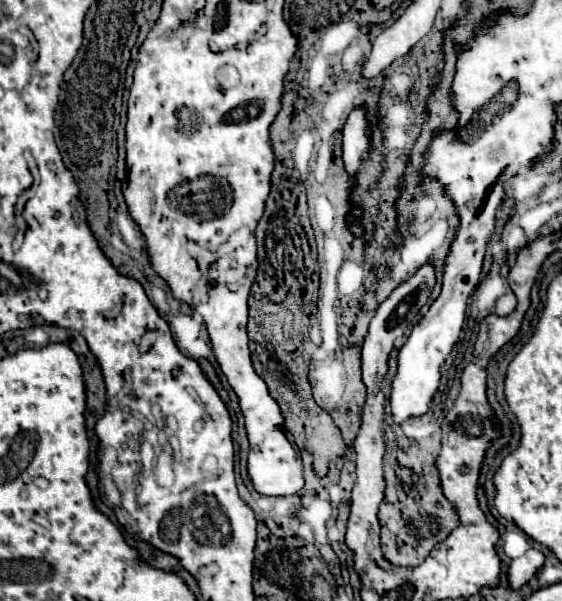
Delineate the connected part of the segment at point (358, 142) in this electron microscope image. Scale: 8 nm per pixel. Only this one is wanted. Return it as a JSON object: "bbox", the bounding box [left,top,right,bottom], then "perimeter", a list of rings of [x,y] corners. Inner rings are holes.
{"bbox":[342,108,368,176],"perimeter":[[[356,108],[356,110],[352,110],[352,114],[348,116],[348,122],[346,122],[344,130],[342,130],[342,150],[344,150],[342,158],[344,158],[346,172],[348,172],[350,176],[354,176],[354,174],[358,172],[358,168],[362,166],[362,162],[364,162],[364,158],[366,158],[366,154],[368,154],[368,128],[360,132],[360,120],[366,120],[366,118],[360,118],[360,108]]]}

